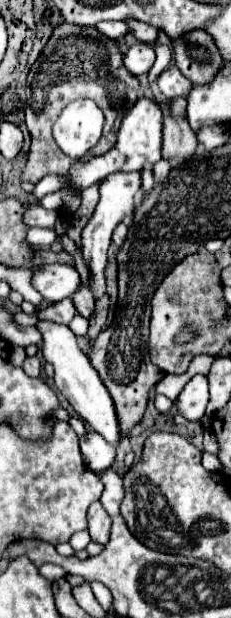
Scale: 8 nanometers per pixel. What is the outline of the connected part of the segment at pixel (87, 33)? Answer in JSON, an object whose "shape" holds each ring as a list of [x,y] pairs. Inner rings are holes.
{"shape":[[[61,23],[55,27],[49,43],[41,51],[39,59],[33,63],[29,75],[29,95],[25,101],[25,123],[31,133],[31,149],[29,149],[29,161],[23,169],[23,181],[39,183],[47,175],[67,175],[71,167],[77,163],[77,159],[71,159],[65,155],[53,139],[53,123],[57,121],[59,113],[75,99],[93,99],[99,109],[105,115],[105,127],[103,137],[99,143],[81,159],[81,163],[89,161],[95,155],[107,153],[117,139],[119,125],[127,111],[135,105],[139,99],[139,81],[123,67],[123,55],[113,39],[101,37],[93,27],[77,27]]]}

